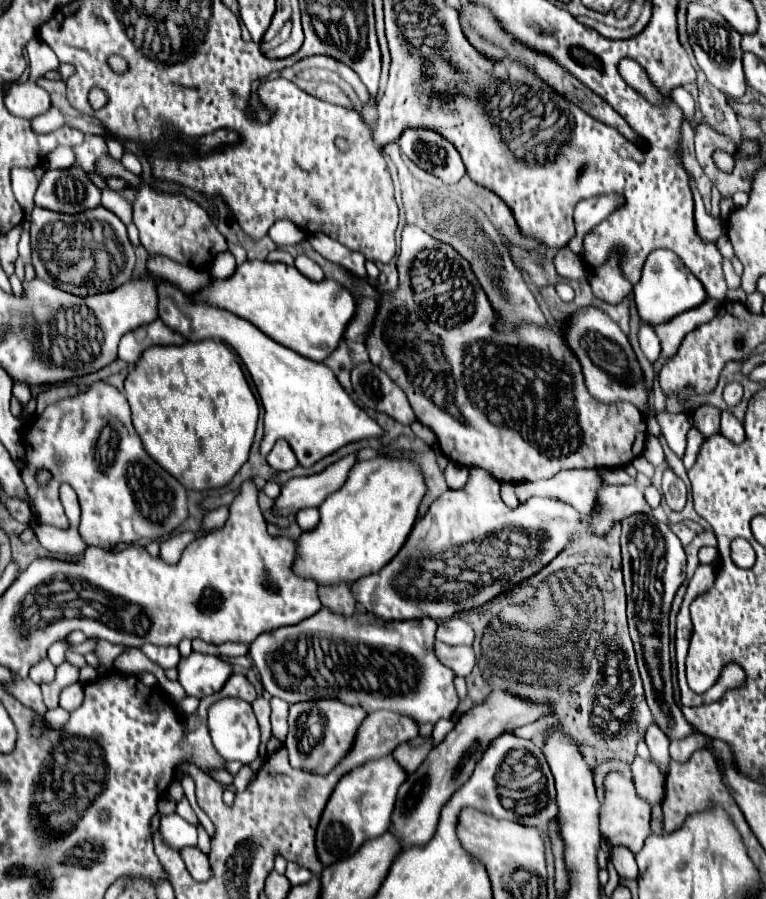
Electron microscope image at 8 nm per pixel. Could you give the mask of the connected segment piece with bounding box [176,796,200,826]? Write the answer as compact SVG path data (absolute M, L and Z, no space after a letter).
M185 796L180 802L177 803L176 813L190 824L193 824L195 826L200 824L195 812L193 811L189 801Z

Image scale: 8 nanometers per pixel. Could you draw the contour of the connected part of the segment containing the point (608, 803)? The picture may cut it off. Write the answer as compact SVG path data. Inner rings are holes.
M608 772L604 778L604 802L600 804L600 834L616 846L628 848L632 854L642 850L644 840L650 836L650 804L638 796L636 786L624 772Z

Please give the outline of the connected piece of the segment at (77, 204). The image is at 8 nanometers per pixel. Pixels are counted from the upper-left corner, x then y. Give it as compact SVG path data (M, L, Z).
M80 166L66 170L46 170L42 176L34 202L40 208L78 214L100 206L102 190L88 178L88 172Z

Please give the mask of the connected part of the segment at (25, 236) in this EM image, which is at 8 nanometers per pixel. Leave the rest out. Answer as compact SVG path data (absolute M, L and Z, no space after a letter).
M22 230L20 242L18 242L18 252L20 252L24 262L30 260L30 234L28 234L28 230Z

